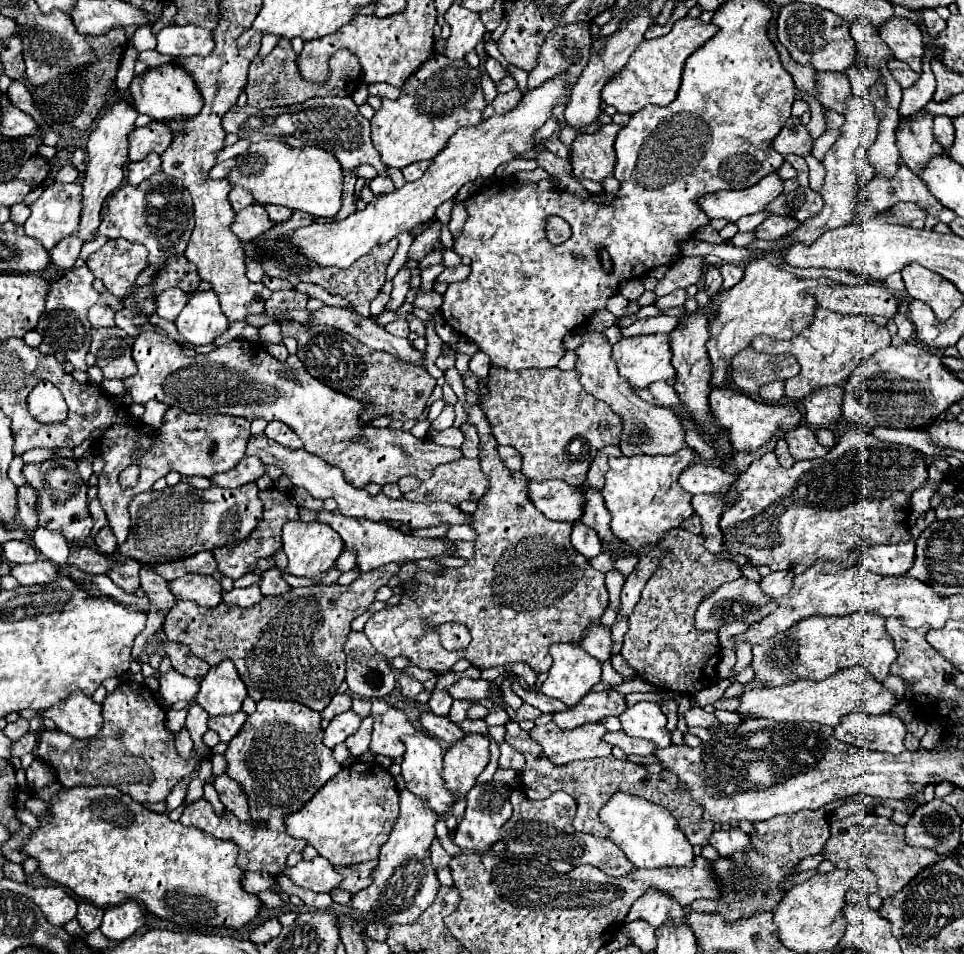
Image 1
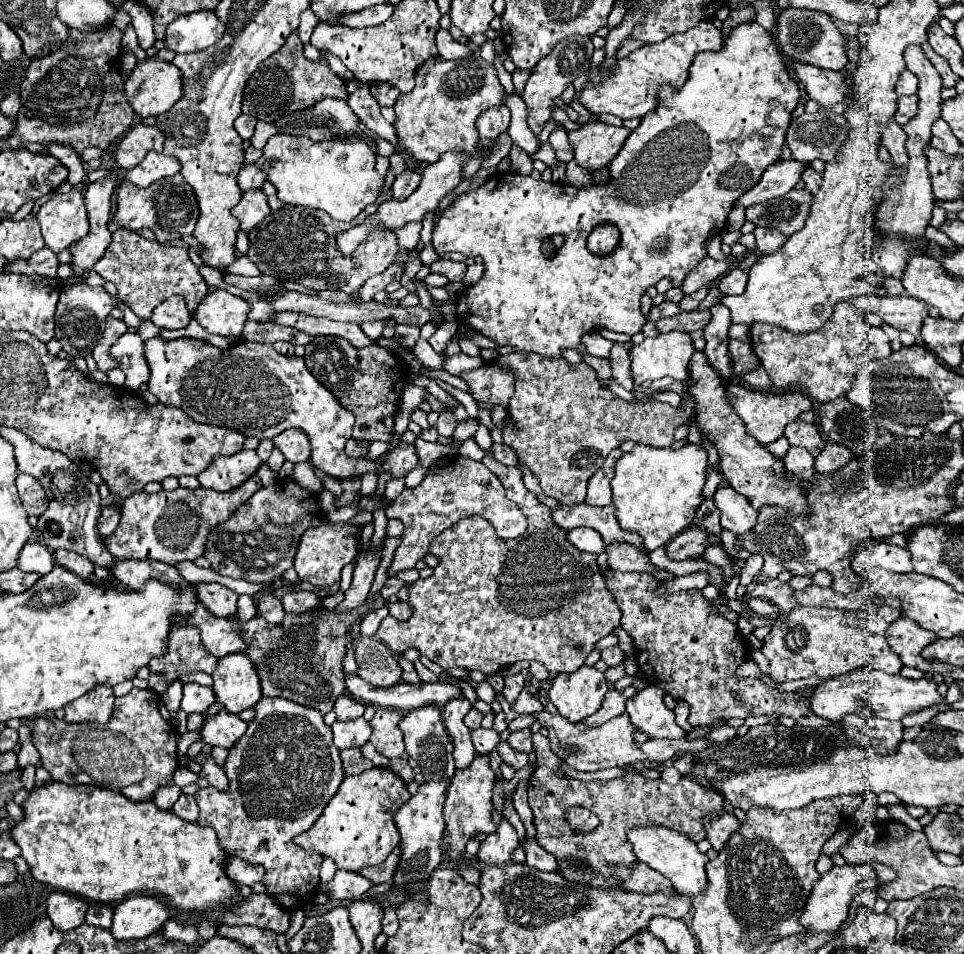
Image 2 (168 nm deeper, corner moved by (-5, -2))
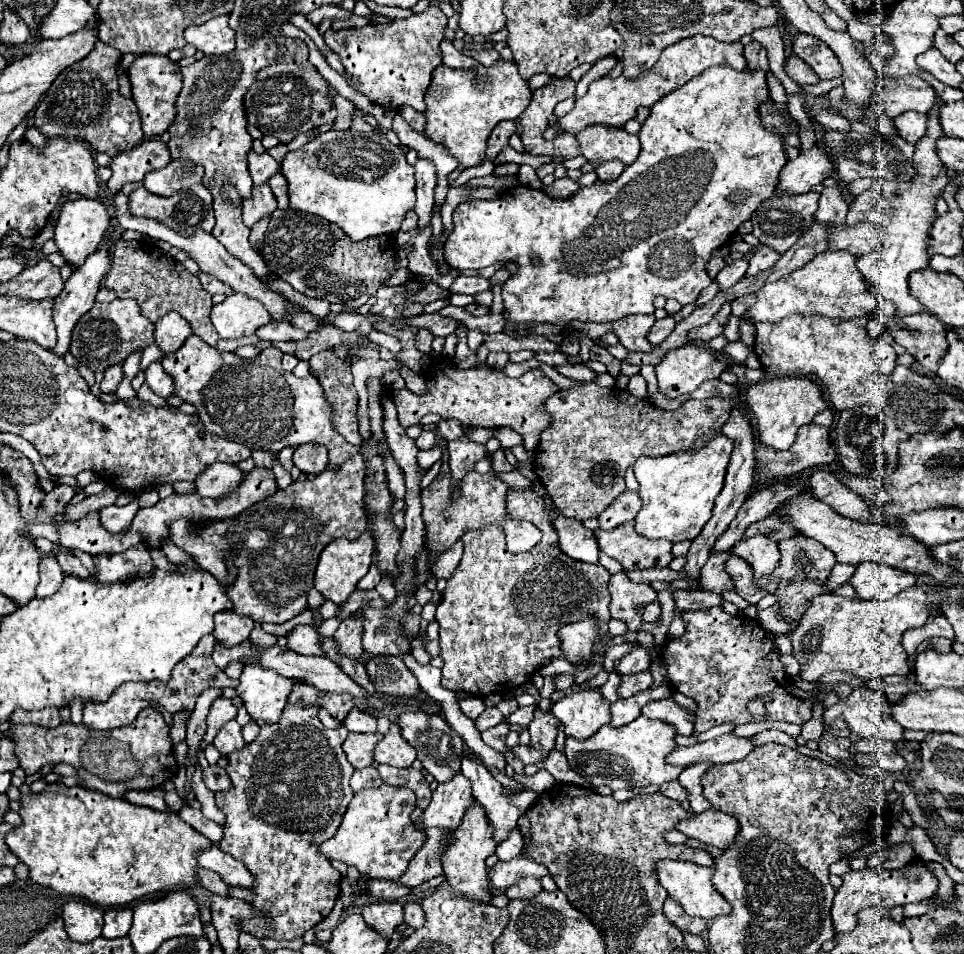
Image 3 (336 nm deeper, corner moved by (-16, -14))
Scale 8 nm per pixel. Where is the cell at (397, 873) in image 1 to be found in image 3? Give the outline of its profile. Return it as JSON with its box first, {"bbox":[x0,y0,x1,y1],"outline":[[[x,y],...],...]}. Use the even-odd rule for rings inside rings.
{"bbox":[416,774,472,834],"outline":[[[456,774],[448,784],[440,784],[432,792],[430,806],[422,812],[422,816],[416,820],[418,830],[426,830],[428,826],[438,826],[448,834],[456,830],[460,824],[468,804],[472,804],[472,790],[468,784],[468,778],[462,774]]]}

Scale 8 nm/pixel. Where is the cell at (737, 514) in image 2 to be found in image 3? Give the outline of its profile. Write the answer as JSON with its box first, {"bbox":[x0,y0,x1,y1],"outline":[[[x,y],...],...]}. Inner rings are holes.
{"bbox":[732,532,780,594],"outline":[[[762,532],[754,534],[752,538],[744,538],[740,542],[734,544],[732,552],[740,558],[744,558],[748,564],[752,564],[754,570],[754,582],[758,582],[762,576],[766,576],[770,580],[768,584],[768,592],[774,594],[776,592],[776,578],[772,578],[772,568],[776,568],[778,560],[780,560],[780,552],[778,552],[778,544],[774,544],[774,540],[766,538]]]}

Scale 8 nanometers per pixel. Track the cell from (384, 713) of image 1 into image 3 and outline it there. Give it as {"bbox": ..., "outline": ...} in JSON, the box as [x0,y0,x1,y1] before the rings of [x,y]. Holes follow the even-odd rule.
{"bbox":[374,724,416,768],"outline":[[[390,724],[388,734],[376,746],[374,760],[378,764],[388,764],[388,766],[394,766],[394,768],[408,768],[416,760],[416,750],[402,738],[400,726]]]}

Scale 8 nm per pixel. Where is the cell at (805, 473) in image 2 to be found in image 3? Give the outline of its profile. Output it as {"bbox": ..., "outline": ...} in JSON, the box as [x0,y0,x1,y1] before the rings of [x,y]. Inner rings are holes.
{"bbox":[808,468,872,522],"outline":[[[822,468],[812,470],[812,474],[808,476],[808,484],[814,496],[818,496],[822,502],[834,508],[838,514],[854,520],[864,520],[864,522],[872,518],[864,500],[852,490],[848,490],[844,484],[840,484],[828,470],[822,470]]]}

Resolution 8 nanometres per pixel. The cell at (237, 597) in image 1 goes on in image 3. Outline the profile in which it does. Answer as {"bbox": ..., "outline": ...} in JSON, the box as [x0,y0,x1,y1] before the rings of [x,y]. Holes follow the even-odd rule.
{"bbox":[286,624,322,654],"outline":[[[308,624],[294,626],[286,634],[286,640],[288,640],[288,648],[298,654],[322,654],[318,644],[318,632]]]}

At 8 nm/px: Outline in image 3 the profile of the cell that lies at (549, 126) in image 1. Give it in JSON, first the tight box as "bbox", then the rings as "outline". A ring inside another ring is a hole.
{"bbox":[518,76,578,158],"outline":[[[564,76],[564,78],[552,78],[546,86],[534,90],[532,94],[532,102],[528,104],[526,112],[518,118],[520,124],[524,126],[524,132],[522,132],[522,142],[524,142],[524,148],[526,152],[530,154],[548,154],[548,156],[562,156],[562,158],[576,158],[578,156],[578,144],[576,140],[544,140],[544,132],[548,128],[548,118],[552,116],[552,110],[558,102],[566,100],[566,98],[572,98],[575,93],[576,82],[570,78],[570,76]]]}

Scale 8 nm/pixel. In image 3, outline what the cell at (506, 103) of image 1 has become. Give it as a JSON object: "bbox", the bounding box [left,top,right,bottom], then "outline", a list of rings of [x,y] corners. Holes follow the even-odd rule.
{"bbox":[486,120,516,160],"outline":[[[512,120],[500,122],[500,124],[492,130],[492,134],[490,134],[490,138],[488,138],[486,158],[488,158],[488,160],[494,160],[494,158],[502,152],[502,148],[508,146],[508,140],[510,140],[510,136],[512,136],[514,132],[516,132],[516,124],[514,124]]]}

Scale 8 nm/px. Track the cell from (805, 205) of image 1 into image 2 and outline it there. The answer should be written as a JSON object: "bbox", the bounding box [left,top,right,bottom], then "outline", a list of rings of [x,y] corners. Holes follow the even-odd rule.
{"bbox":[747,190,813,236],"outline":[[[791,190],[779,200],[771,200],[769,204],[749,206],[747,220],[755,226],[771,226],[777,228],[783,236],[791,236],[805,226],[805,218],[809,214],[809,204],[813,194],[803,190]]]}

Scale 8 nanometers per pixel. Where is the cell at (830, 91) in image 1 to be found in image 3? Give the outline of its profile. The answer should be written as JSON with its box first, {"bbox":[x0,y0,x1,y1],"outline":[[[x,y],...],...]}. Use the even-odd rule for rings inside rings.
{"bbox":[784,56,820,86],"outline":[[[790,56],[784,68],[786,68],[786,74],[800,86],[812,86],[820,82],[820,78],[812,72],[812,68],[806,62],[802,62],[798,56]]]}

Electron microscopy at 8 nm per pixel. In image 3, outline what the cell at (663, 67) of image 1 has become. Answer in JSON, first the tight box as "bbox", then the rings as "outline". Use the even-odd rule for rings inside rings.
{"bbox":[548,36,746,138],"outline":[[[692,36],[692,38],[684,38],[672,46],[668,46],[660,60],[642,76],[638,78],[626,78],[626,76],[618,76],[618,78],[600,78],[596,82],[592,82],[588,86],[588,92],[576,100],[574,110],[568,112],[564,118],[558,118],[558,128],[548,128],[548,138],[554,138],[560,130],[568,132],[568,134],[578,134],[580,130],[600,124],[600,126],[612,126],[612,128],[624,128],[624,124],[632,118],[636,118],[638,108],[652,108],[662,96],[666,96],[668,92],[680,88],[682,84],[686,84],[686,80],[698,76],[700,72],[704,72],[710,66],[716,64],[728,64],[734,70],[744,70],[746,68],[746,60],[742,56],[742,44],[740,42],[718,42],[714,38],[708,36]]]}

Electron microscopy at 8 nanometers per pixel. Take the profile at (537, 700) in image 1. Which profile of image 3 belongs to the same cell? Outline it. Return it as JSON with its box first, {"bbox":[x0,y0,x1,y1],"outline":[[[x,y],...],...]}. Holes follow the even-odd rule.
{"bbox":[506,704,536,726],"outline":[[[536,704],[526,706],[526,708],[518,708],[514,714],[510,714],[506,718],[506,722],[510,724],[520,724],[520,726],[528,726],[534,720],[534,712],[536,712]]]}

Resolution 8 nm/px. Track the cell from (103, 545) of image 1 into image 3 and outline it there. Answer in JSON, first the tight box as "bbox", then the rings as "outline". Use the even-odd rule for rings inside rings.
{"bbox":[100,500,138,534],"outline":[[[132,500],[126,506],[106,506],[100,510],[100,522],[104,528],[108,528],[108,532],[120,534],[130,528],[136,510],[138,510],[138,500]]]}

